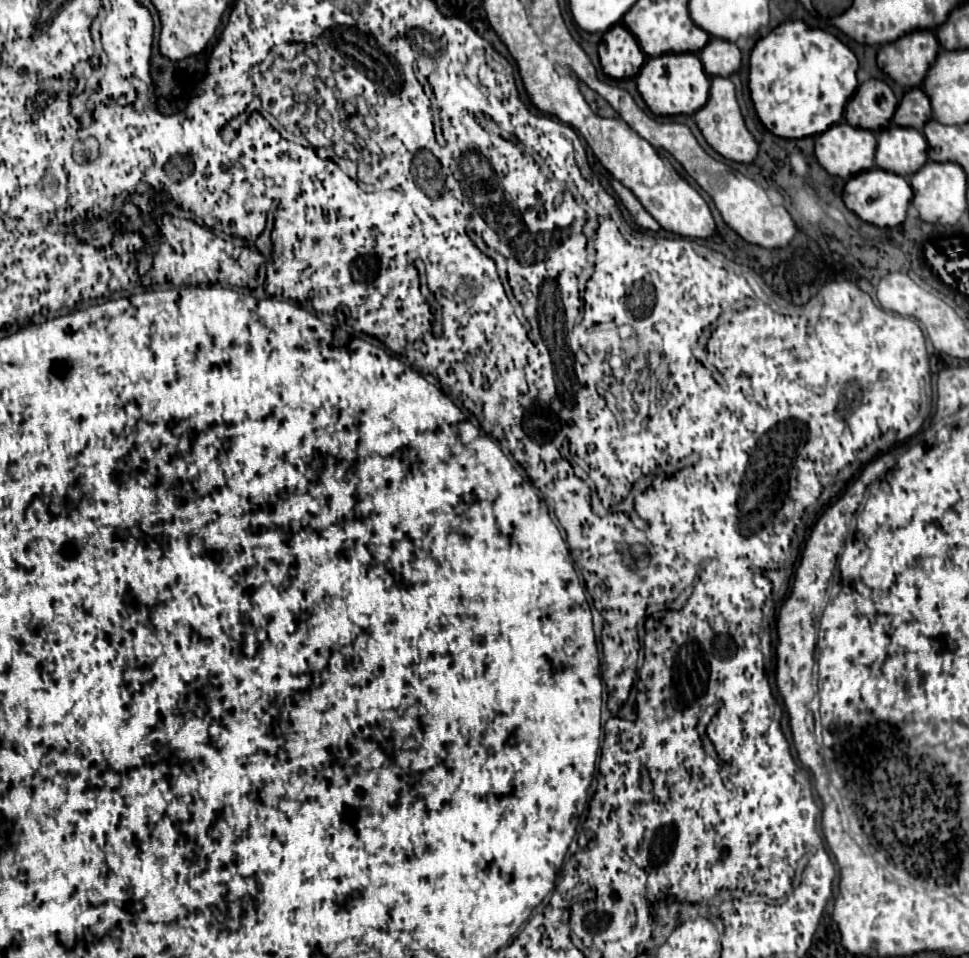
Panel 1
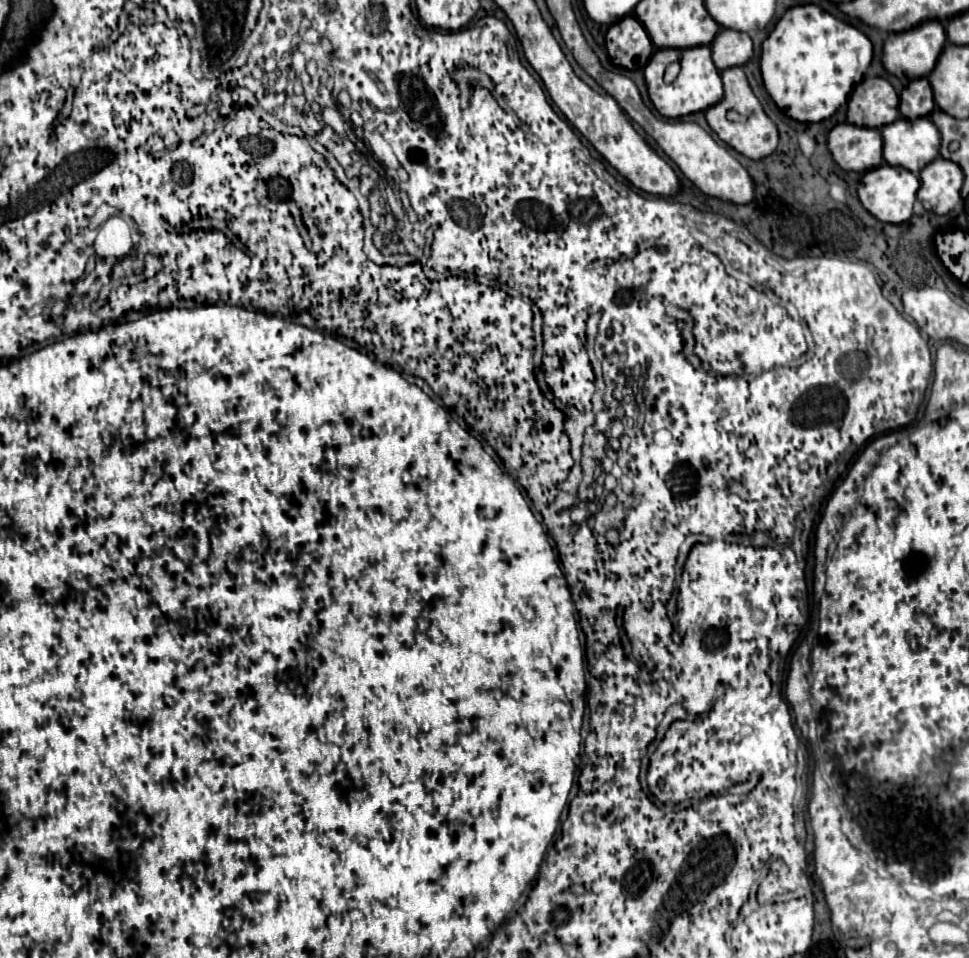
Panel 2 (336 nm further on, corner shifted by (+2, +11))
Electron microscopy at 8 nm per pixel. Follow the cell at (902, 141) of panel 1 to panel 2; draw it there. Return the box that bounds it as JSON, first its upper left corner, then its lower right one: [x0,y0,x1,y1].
[882,117,940,175]

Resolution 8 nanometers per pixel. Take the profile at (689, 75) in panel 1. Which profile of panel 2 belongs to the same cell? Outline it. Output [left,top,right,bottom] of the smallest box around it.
[644,45,724,117]

